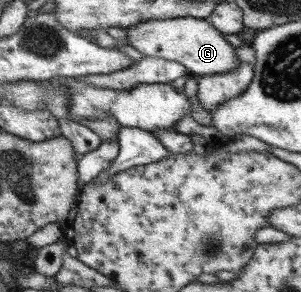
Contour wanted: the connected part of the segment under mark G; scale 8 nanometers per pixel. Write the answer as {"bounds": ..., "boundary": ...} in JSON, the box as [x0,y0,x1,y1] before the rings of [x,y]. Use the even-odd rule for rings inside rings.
{"bounds":[124,17,242,76],"boundary":[[[177,17],[174,19],[148,20],[124,29],[128,43],[146,57],[162,57],[168,61],[181,63],[194,76],[212,76],[214,74],[234,72],[242,63],[236,57],[234,46],[224,39],[208,20],[195,17]]]}

